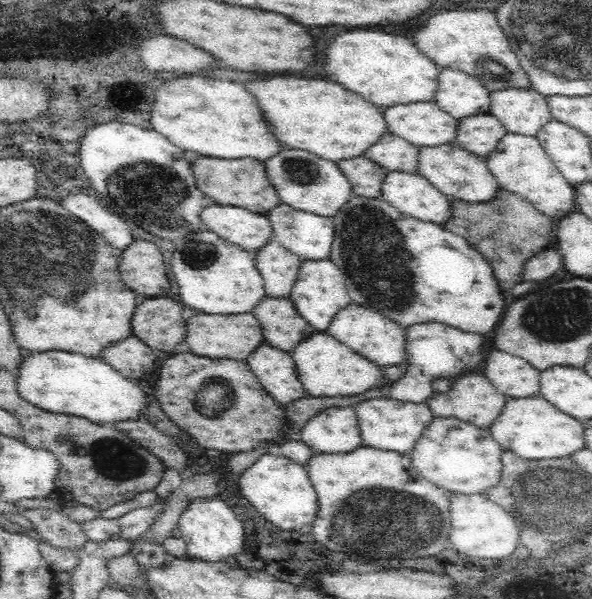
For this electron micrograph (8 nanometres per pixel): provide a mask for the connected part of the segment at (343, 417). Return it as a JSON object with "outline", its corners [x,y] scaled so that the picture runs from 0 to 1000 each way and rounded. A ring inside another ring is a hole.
{"outline":[[[557,679],[530,693],[503,723],[503,733],[532,756],[591,755],[611,743],[598,679]]]}

